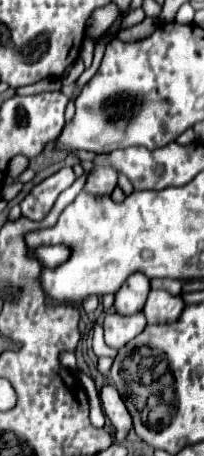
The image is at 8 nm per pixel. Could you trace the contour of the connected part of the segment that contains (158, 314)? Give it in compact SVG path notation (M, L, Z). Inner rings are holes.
M151 290L143 306L143 314L149 324L173 322L173 318L181 314L183 306L185 302L181 300L181 296L167 294L167 290Z

